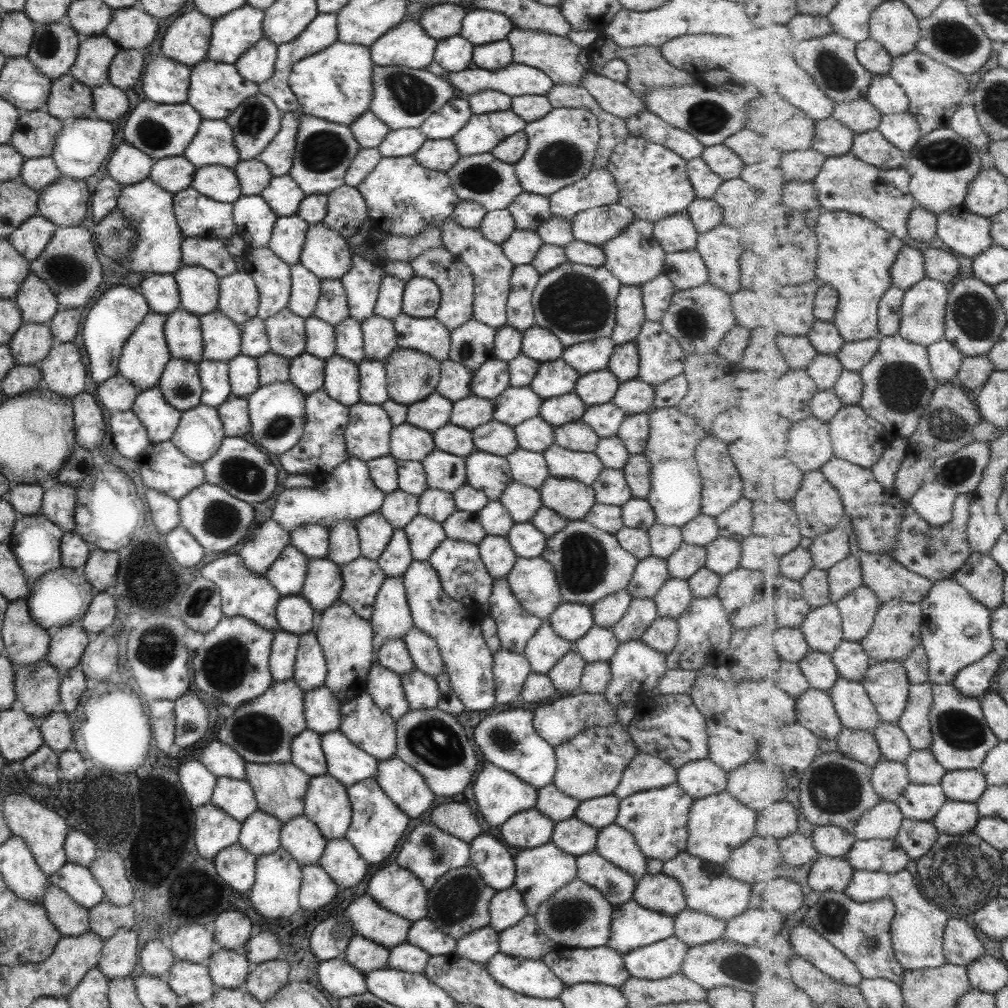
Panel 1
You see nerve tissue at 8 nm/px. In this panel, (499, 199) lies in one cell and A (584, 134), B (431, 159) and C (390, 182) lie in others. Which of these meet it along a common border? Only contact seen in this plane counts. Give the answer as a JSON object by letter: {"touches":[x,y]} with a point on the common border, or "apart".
{"A":{"touches":[516,178]},"B":{"touches":[453,164]},"C":{"touches":[450,186]}}

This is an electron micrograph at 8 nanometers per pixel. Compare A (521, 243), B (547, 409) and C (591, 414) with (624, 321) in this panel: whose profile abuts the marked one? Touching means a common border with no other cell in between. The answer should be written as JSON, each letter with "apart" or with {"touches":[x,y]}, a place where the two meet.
{"A":"apart","B":"apart","C":"apart"}

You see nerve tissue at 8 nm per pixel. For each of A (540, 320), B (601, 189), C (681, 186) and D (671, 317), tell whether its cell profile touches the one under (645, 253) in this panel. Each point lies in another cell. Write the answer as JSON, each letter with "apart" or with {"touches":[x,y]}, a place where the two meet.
{"A":{"touches":[612,274]},"B":"apart","C":{"touches":[644,220]},"D":"apart"}

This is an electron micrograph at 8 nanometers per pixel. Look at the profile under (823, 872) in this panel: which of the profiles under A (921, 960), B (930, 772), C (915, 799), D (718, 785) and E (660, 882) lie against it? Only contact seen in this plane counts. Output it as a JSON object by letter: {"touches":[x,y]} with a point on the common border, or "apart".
{"A":{"touches":[850,880]},"B":"apart","C":"apart","D":"apart","E":"apart"}

